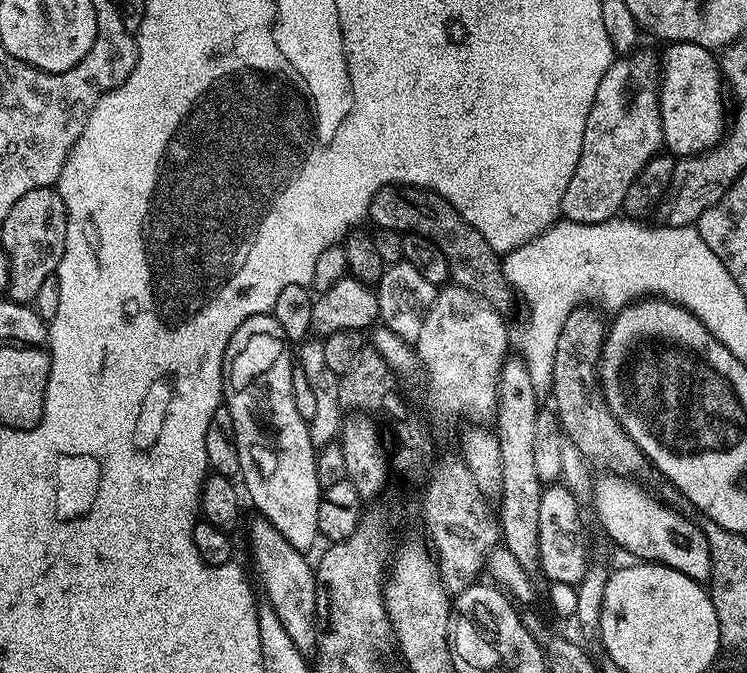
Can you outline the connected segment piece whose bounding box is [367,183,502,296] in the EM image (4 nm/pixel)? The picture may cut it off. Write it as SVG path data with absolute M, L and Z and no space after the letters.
M387 184L379 188L368 207L367 219L373 220L376 228L389 228L401 234L425 236L430 238L446 254L446 262L450 262L450 280L463 288L474 290L480 296L488 296L502 284L501 257L446 202L437 192L429 192L427 188L418 188L411 184Z

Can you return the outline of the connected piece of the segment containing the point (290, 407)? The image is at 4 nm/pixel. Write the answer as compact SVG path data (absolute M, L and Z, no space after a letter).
M265 314L246 318L246 322L238 326L238 330L232 331L232 337L226 346L223 403L230 410L230 418L234 418L234 438L240 459L239 479L244 480L243 491L246 496L248 491L253 506L260 511L257 513L272 524L282 539L298 551L307 553L308 547L320 536L318 502L322 489L318 474L315 473L318 448L308 433L308 421L302 418L302 414L298 414L298 406L294 402L294 352L288 348L291 348L290 342L275 316Z

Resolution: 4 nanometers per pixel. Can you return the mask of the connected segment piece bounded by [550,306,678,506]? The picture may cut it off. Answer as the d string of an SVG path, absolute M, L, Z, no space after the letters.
M577 307L562 325L562 332L555 347L553 374L551 376L554 411L560 419L567 443L578 446L578 450L593 469L609 468L613 477L627 482L640 479L641 485L649 484L651 495L665 505L675 505L678 500L676 487L661 477L651 466L643 466L645 458L636 448L636 443L625 434L623 426L613 418L612 411L604 405L604 397L598 387L598 365L600 350L604 345L606 320L596 308Z

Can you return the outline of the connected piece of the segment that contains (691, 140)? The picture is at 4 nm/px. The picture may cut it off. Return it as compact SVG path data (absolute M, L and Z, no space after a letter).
M675 42L669 43L668 48L664 52L664 60L662 56L662 63L658 68L658 91L660 93L660 117L662 118L662 134L664 135L663 147L667 149L671 155L677 158L683 158L686 156L696 156L700 152L705 152L707 148L712 148L720 141L720 137L724 135L726 131L726 116L724 120L724 96L720 93L720 86L722 90L722 77L721 69L718 67L717 57L714 55L713 49L703 48L697 44L678 44Z

